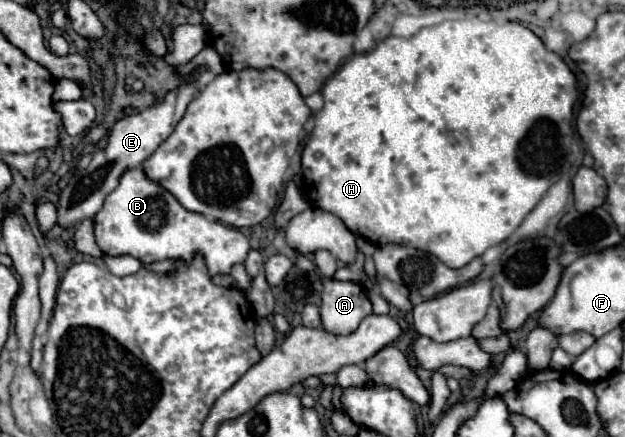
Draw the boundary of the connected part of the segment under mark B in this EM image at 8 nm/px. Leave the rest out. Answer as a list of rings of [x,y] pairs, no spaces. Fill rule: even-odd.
[[[141,167],[127,171],[121,183],[105,199],[103,209],[93,217],[95,239],[105,255],[131,255],[141,263],[165,259],[191,261],[197,253],[205,259],[209,275],[229,275],[235,263],[243,263],[249,241],[235,227],[209,221],[203,215],[185,211],[181,203],[157,181],[149,179]]]

